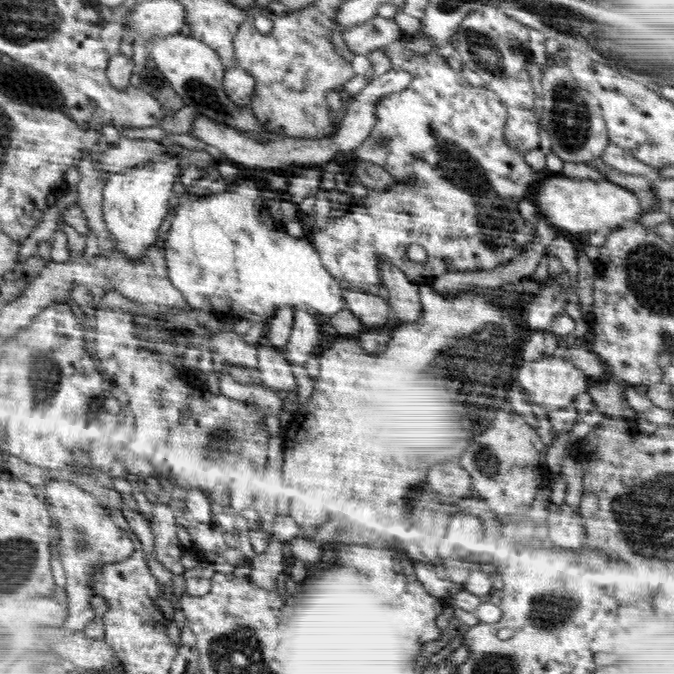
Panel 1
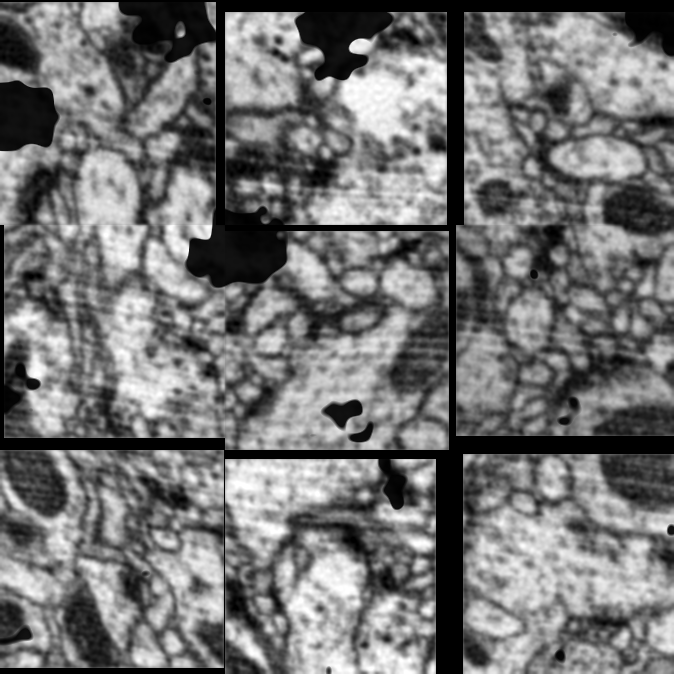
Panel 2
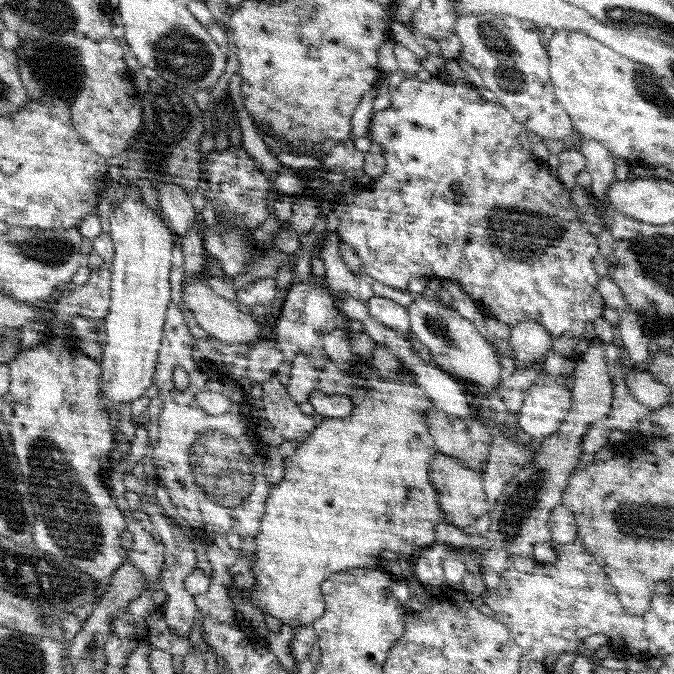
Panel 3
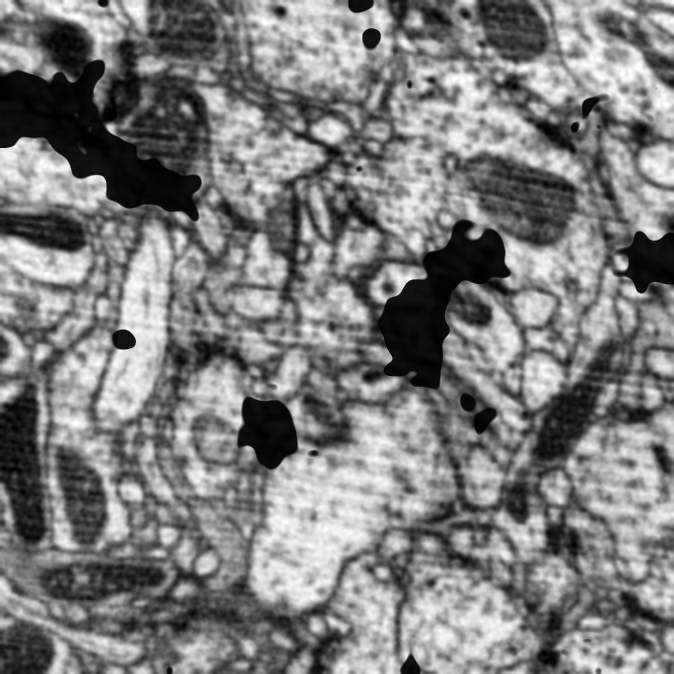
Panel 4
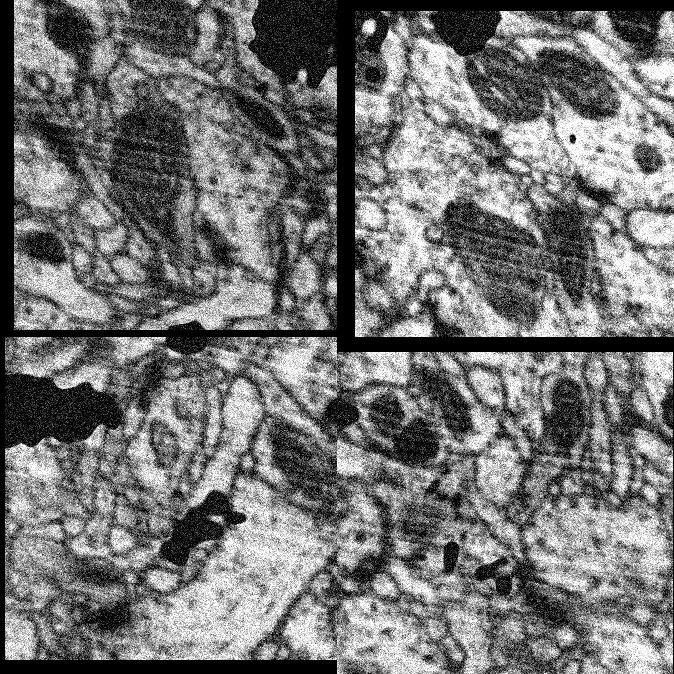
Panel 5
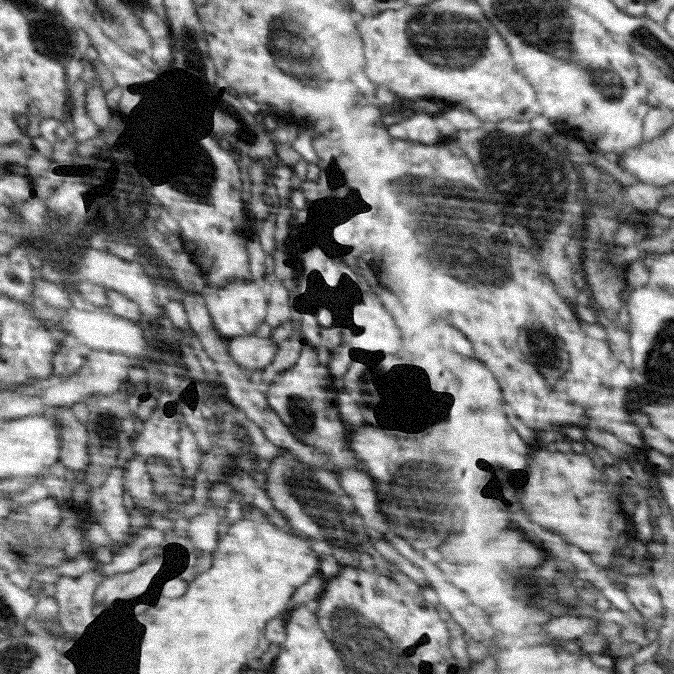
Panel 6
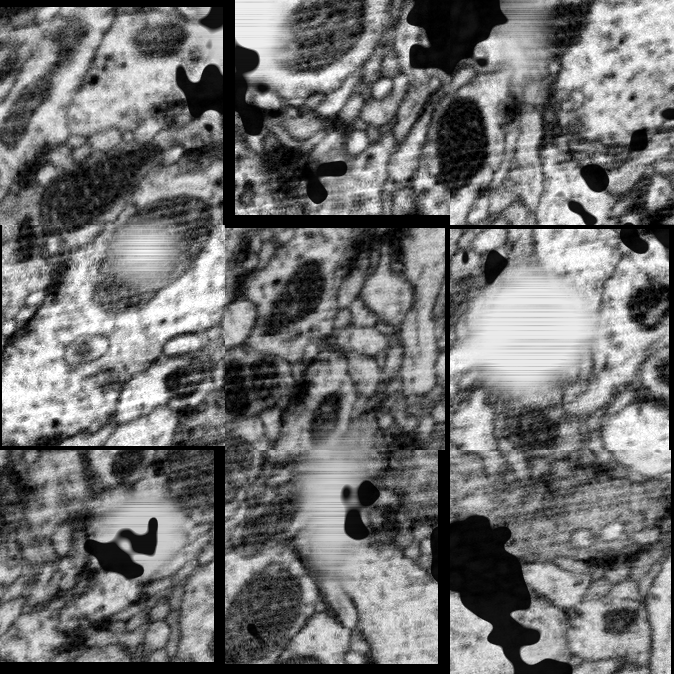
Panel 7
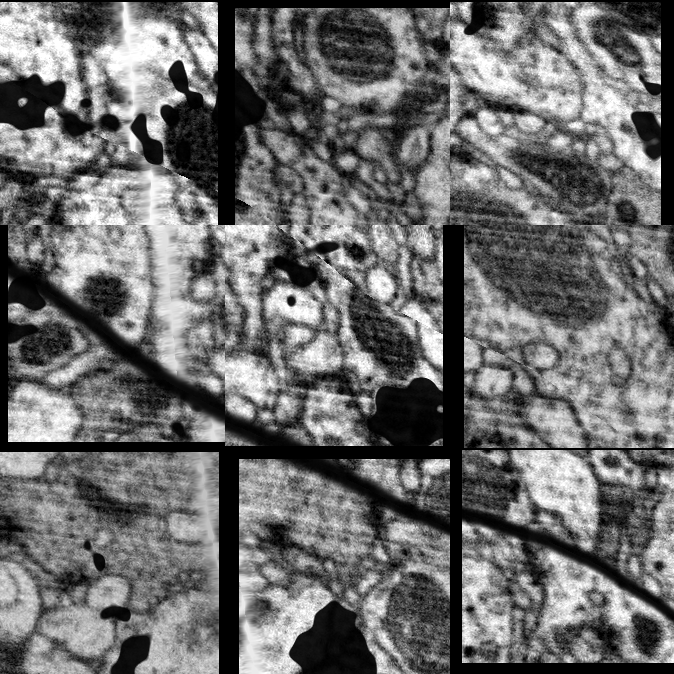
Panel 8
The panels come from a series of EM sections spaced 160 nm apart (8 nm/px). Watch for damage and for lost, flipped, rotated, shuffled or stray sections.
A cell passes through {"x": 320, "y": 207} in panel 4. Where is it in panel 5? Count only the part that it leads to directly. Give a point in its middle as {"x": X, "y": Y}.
{"x": 306, "y": 279}

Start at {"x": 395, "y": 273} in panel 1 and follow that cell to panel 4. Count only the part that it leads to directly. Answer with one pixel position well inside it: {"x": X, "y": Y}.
{"x": 472, "y": 312}

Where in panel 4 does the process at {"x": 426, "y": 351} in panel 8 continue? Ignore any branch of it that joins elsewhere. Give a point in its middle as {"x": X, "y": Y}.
{"x": 397, "y": 285}

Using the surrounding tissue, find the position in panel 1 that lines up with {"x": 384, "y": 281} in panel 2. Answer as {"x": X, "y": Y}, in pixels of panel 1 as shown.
{"x": 399, "y": 313}

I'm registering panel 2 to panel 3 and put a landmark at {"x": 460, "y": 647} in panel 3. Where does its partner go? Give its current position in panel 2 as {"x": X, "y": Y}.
{"x": 418, "y": 616}

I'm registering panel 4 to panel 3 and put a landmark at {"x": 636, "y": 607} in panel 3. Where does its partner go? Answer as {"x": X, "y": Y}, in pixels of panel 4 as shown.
{"x": 639, "y": 571}

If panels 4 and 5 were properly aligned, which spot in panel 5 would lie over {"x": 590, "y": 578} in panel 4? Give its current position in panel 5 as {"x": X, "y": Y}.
{"x": 541, "y": 646}

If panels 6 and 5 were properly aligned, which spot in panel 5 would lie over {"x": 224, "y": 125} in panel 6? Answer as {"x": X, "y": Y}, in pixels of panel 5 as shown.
{"x": 259, "y": 113}

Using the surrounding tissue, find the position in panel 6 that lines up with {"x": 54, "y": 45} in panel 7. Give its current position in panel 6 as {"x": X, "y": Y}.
{"x": 561, "y": 23}

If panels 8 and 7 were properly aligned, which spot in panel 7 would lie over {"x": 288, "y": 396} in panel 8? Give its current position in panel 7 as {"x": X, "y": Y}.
{"x": 368, "y": 384}

